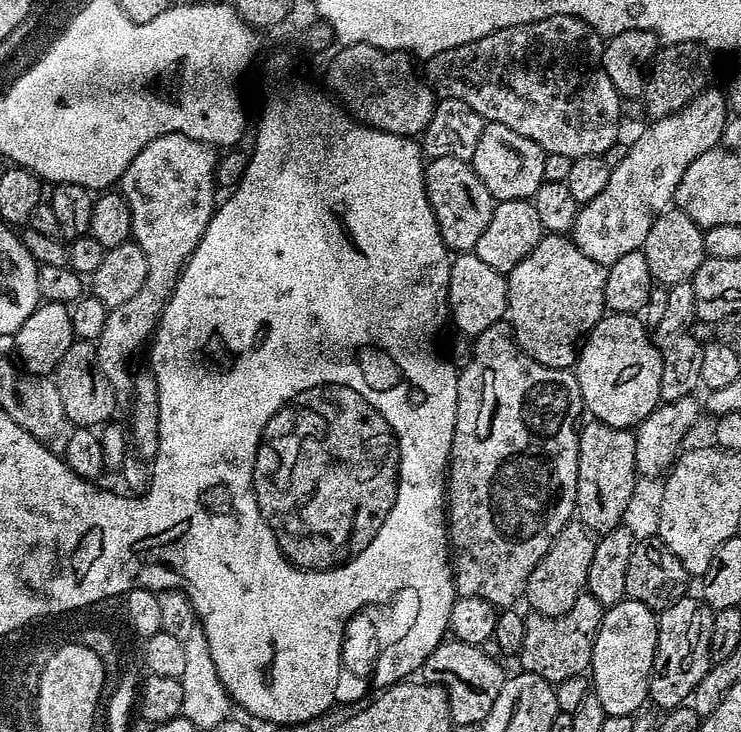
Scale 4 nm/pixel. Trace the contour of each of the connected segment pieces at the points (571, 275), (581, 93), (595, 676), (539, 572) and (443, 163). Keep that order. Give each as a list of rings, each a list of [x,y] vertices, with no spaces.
[[[545,234],[541,236],[540,241],[516,266],[514,270],[507,273],[506,279],[508,282],[508,307],[506,309],[506,320],[510,325],[510,331],[519,344],[521,350],[530,358],[534,358],[538,363],[545,364],[547,368],[567,368],[571,369],[576,363],[578,355],[577,345],[587,337],[592,331],[593,326],[598,323],[605,315],[606,309],[604,306],[604,287],[606,286],[606,278],[608,273],[605,265],[594,262],[594,258],[586,258],[586,254],[582,254],[582,250],[578,250],[578,246],[567,235]]]
[[[547,16],[529,24],[499,28],[474,42],[456,44],[436,56],[429,56],[424,76],[428,79],[425,80],[427,87],[466,102],[485,122],[518,130],[518,134],[533,140],[545,153],[573,158],[604,156],[616,140],[620,112],[616,109],[617,97],[612,85],[598,71],[601,51],[602,37],[586,21],[577,16]]]
[[[619,600],[605,611],[594,642],[590,669],[590,684],[598,702],[602,702],[605,716],[632,716],[643,706],[644,700],[646,704],[649,699],[648,680],[652,676],[652,663],[656,653],[656,622],[653,609],[637,600]]]
[[[570,522],[563,528],[554,538],[554,542],[550,546],[550,550],[546,550],[546,554],[538,562],[538,566],[534,566],[534,570],[528,579],[528,585],[524,588],[524,596],[528,604],[532,607],[531,611],[538,616],[561,616],[566,614],[566,610],[570,610],[570,606],[574,606],[574,602],[578,602],[580,596],[585,595],[588,587],[588,575],[590,574],[590,558],[594,558],[594,546],[597,537],[589,532],[585,524],[579,522]]]
[[[453,156],[431,157],[424,169],[424,189],[428,195],[440,236],[444,240],[445,249],[456,254],[473,251],[479,235],[490,222],[494,198],[490,190],[486,190],[482,178],[478,178],[471,163]]]

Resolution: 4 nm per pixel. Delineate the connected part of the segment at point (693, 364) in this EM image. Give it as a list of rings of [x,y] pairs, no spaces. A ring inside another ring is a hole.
[[[691,283],[669,284],[666,288],[666,310],[662,313],[662,322],[654,329],[656,349],[662,358],[662,382],[660,399],[665,404],[684,398],[701,387],[702,350],[704,344],[696,341],[688,331],[697,323],[694,306],[694,290]]]

